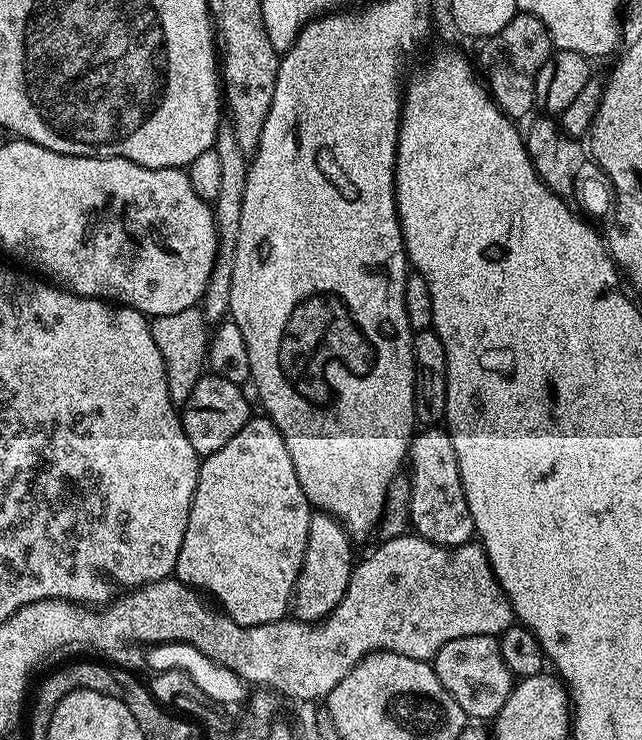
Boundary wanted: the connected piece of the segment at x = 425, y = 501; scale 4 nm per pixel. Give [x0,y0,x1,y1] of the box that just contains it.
[407,426,476,548]

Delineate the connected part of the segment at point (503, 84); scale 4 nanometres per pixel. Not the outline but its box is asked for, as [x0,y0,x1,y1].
[486,12,554,122]

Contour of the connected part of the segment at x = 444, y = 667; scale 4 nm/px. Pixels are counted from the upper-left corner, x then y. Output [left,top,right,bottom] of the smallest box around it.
[434,637,514,722]

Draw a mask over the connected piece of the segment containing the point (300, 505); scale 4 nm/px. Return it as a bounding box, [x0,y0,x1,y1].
[175,415,313,628]

